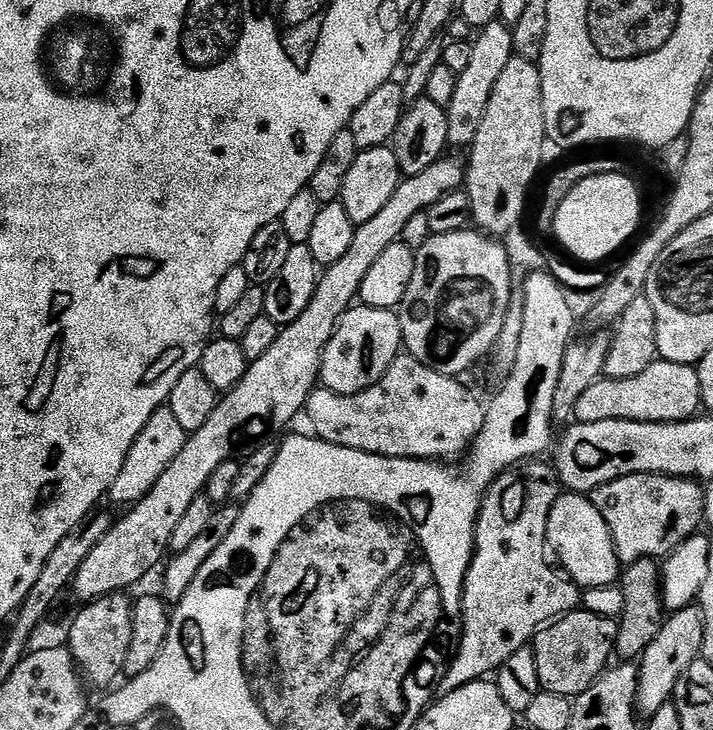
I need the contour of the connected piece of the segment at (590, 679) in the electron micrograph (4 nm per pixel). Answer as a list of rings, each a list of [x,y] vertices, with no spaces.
[[[577,610],[540,629],[530,647],[538,662],[538,682],[543,691],[569,698],[581,696],[605,672],[616,650],[617,621],[596,612]]]

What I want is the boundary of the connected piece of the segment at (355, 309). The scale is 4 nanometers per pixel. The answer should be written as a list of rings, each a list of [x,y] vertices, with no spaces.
[[[365,304],[353,306],[344,313],[326,346],[319,383],[338,394],[358,394],[374,386],[390,370],[390,362],[401,355],[403,342],[400,318],[395,311],[378,310]]]

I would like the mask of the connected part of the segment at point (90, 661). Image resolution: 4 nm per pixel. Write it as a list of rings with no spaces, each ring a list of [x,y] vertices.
[[[116,592],[113,596],[103,596],[85,603],[81,607],[84,609],[72,620],[66,647],[91,687],[93,684],[96,688],[107,689],[121,679],[126,666],[126,654],[130,651],[130,638],[133,637],[133,601],[126,597],[124,592]]]

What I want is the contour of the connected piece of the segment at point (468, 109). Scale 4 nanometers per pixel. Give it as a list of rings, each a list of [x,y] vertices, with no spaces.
[[[495,20],[490,25],[482,28],[473,39],[469,65],[457,75],[453,101],[448,107],[447,138],[449,145],[469,147],[477,136],[478,128],[482,124],[482,117],[486,114],[486,105],[490,102],[490,94],[493,93],[494,85],[502,74],[503,67],[514,55],[513,34],[511,27]]]

